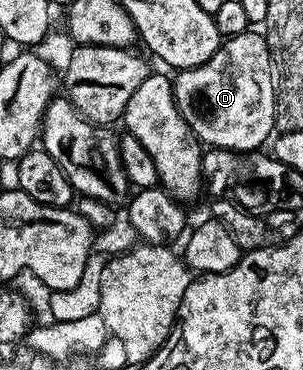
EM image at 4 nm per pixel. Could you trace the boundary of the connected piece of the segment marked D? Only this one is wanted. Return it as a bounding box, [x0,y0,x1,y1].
[172,32,277,151]

